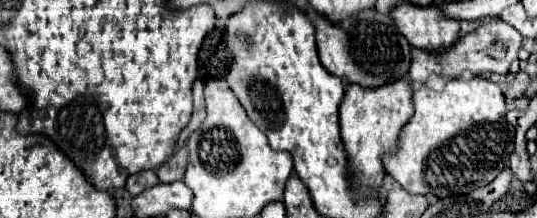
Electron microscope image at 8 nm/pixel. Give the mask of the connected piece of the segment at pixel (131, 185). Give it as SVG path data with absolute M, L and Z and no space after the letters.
M145 170L128 177L125 188L134 196L159 183L154 170Z

